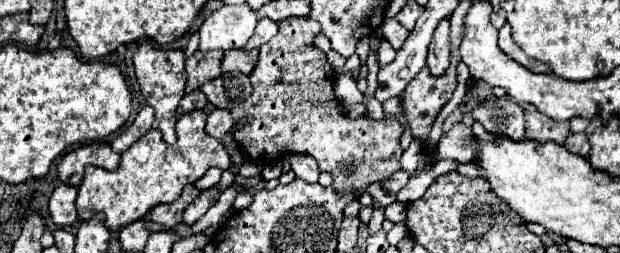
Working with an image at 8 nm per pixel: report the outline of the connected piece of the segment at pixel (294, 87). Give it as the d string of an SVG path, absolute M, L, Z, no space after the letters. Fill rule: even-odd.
M293 16L279 22L279 32L259 48L259 60L255 64L255 70L249 74L253 86L251 96L245 102L239 102L239 106L231 108L231 116L237 126L235 140L243 154L247 154L247 158L263 164L279 162L289 152L309 154L317 160L321 170L331 172L333 186L339 186L339 190L355 190L361 196L371 182L387 180L395 172L403 170L403 148L399 140L405 128L399 118L373 120L369 116L361 116L353 120L343 114L343 106L333 94L335 74L331 74L333 70L327 62L325 52L313 44L317 34L321 34L321 26L309 18ZM345 168L351 168L351 174L345 174Z

